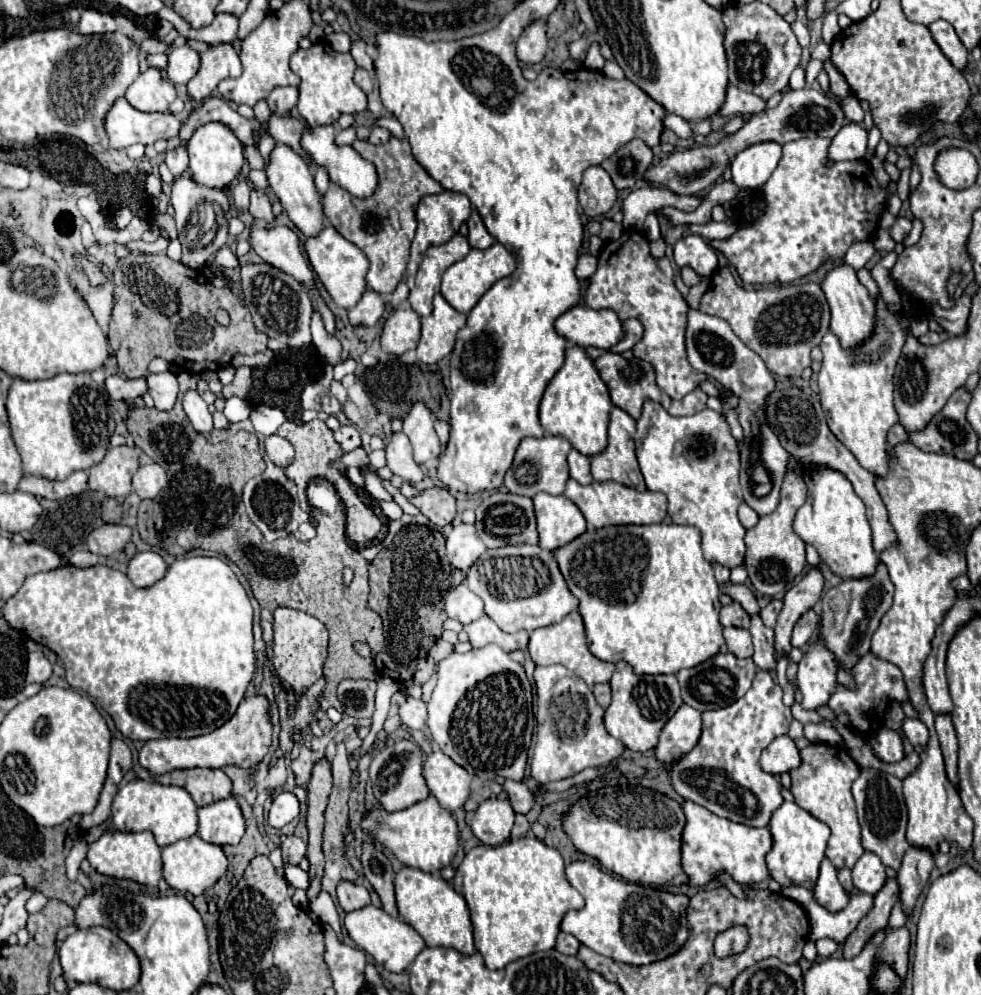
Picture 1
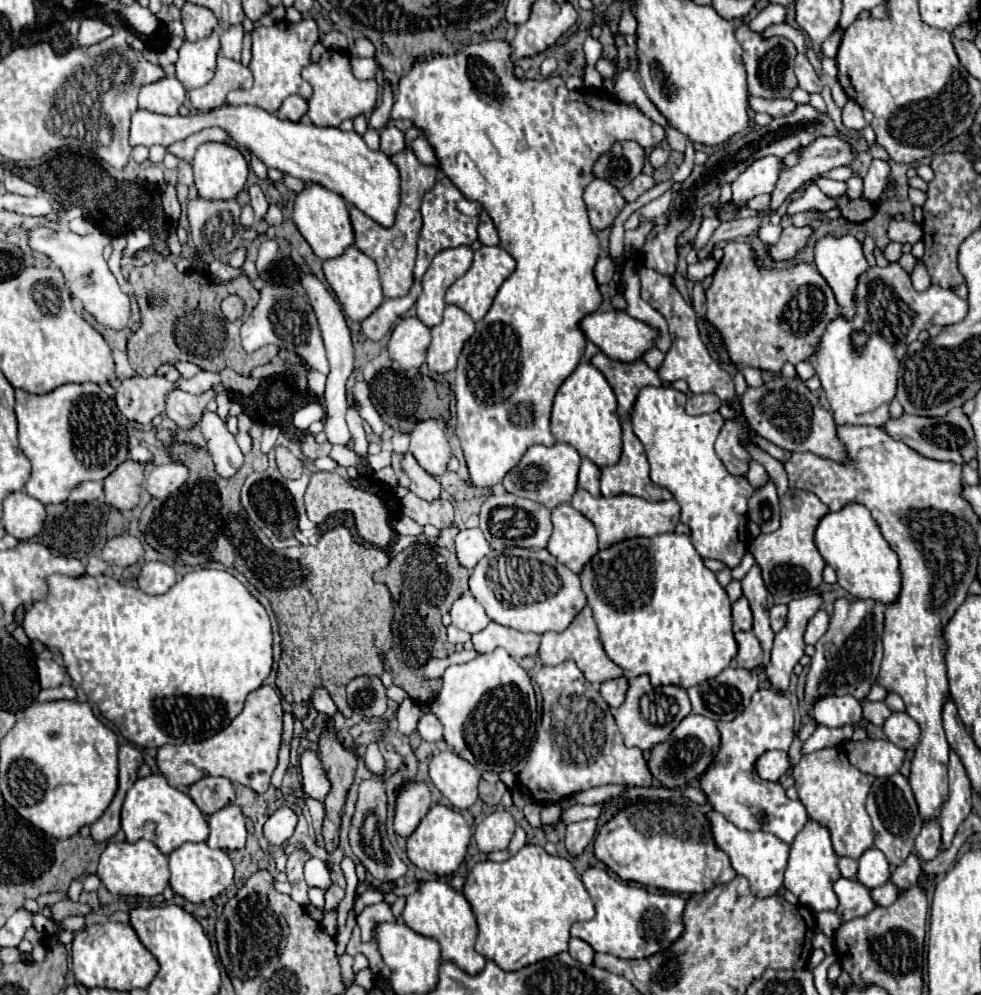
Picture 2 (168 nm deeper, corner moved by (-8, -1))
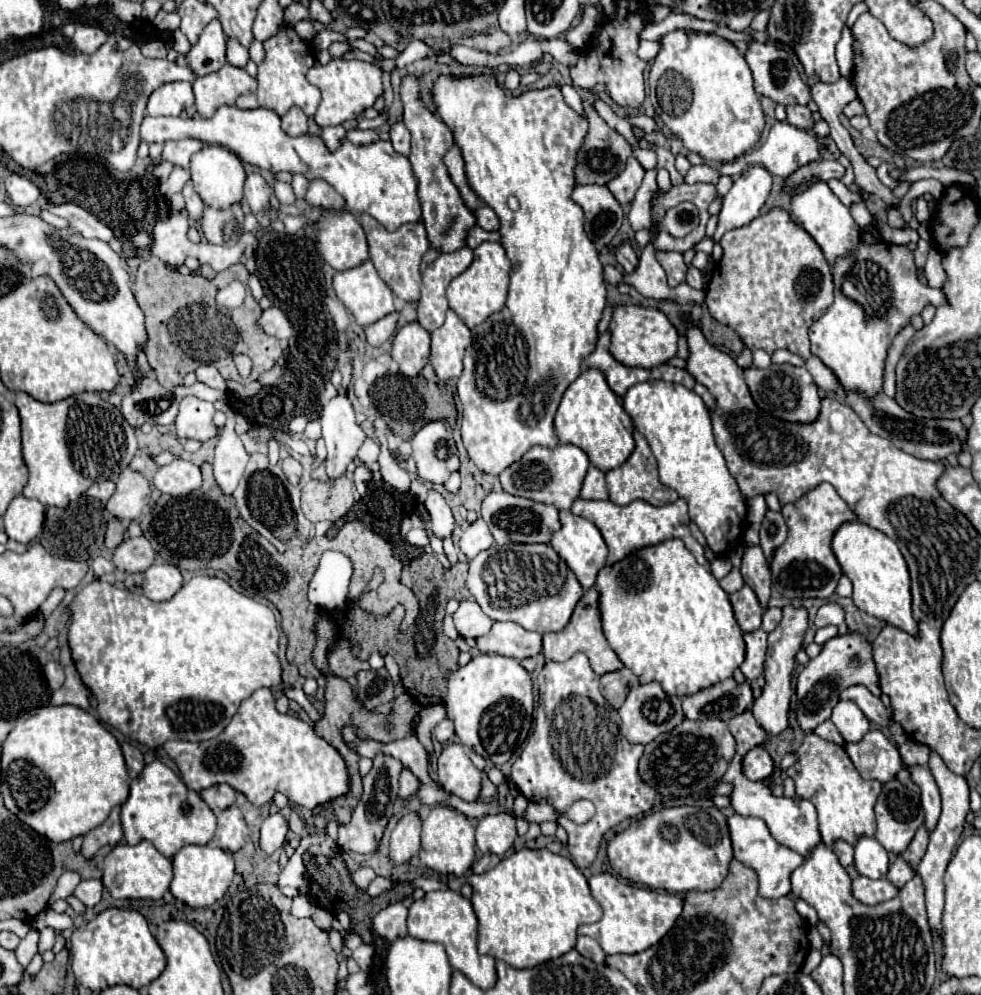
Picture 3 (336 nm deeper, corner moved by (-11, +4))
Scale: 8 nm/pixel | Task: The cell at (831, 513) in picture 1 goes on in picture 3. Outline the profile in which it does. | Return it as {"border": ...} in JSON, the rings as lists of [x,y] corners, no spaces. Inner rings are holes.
{"border":[[[851,520],[841,524],[833,534],[833,554],[843,574],[853,582],[853,602],[857,608],[899,626],[909,634],[917,634],[917,624],[911,616],[909,570],[899,546],[891,538],[859,520]]]}

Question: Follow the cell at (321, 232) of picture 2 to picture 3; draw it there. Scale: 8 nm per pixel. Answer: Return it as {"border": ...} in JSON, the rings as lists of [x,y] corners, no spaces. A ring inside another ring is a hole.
{"border":[[[327,210],[313,222],[313,228],[317,230],[319,254],[333,270],[347,270],[369,258],[363,228],[349,210]]]}

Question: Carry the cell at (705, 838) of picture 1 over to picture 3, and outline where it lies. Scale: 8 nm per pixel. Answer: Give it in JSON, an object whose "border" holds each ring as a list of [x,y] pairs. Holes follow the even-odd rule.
{"border":[[[733,814],[727,818],[727,824],[729,824],[729,836],[731,836],[731,842],[733,842],[733,852],[735,852],[735,858],[745,864],[747,868],[753,868],[759,876],[759,894],[763,898],[781,898],[781,896],[787,896],[791,892],[791,882],[789,882],[789,876],[791,872],[801,866],[803,862],[803,856],[793,852],[791,848],[785,848],[783,844],[779,844],[767,824],[759,818],[745,818],[745,816],[739,816],[739,814]]]}

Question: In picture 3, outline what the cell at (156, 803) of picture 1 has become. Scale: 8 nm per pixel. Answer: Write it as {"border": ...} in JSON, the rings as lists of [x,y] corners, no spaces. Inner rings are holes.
{"border":[[[159,760],[147,764],[137,780],[131,780],[129,796],[121,808],[121,824],[127,844],[149,840],[167,858],[177,854],[185,844],[207,844],[215,834],[215,814],[211,808]]]}

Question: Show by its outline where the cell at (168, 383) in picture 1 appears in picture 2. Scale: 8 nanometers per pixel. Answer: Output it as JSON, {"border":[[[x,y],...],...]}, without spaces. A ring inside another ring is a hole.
{"border":[[[176,389],[168,397],[166,413],[178,425],[178,429],[192,429],[202,419],[204,407],[206,407],[210,397],[212,397],[210,391],[202,397],[196,397],[196,395],[190,395],[190,393]]]}

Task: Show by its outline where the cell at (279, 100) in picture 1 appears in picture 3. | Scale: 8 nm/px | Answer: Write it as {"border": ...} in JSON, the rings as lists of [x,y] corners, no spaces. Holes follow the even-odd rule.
{"border":[[[297,106],[289,108],[289,112],[281,118],[281,122],[283,122],[283,130],[291,136],[301,136],[307,132],[307,116]]]}

